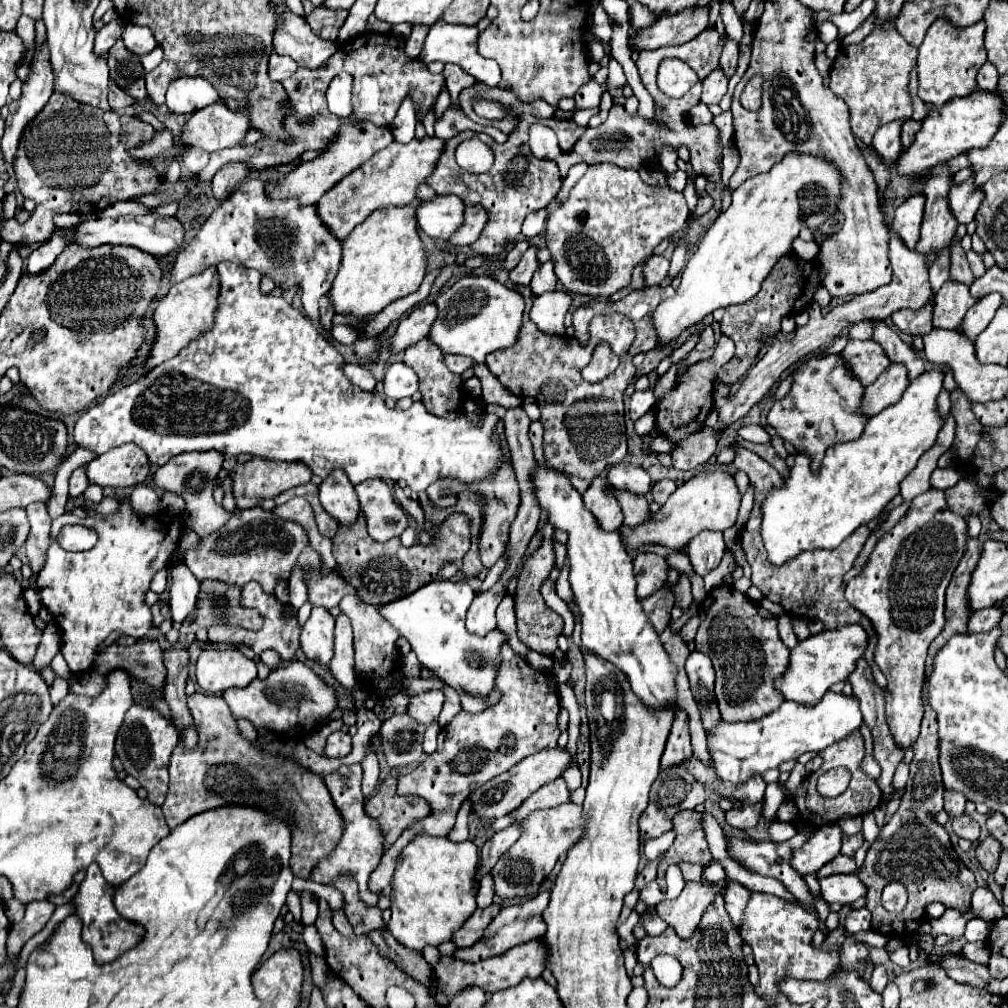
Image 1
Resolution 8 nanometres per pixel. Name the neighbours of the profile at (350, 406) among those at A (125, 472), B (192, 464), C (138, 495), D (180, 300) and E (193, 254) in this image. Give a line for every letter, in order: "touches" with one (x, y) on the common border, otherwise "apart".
A: touches (128, 443)
B: touches (193, 450)
C: apart
D: touches (205, 332)
E: touches (241, 265)

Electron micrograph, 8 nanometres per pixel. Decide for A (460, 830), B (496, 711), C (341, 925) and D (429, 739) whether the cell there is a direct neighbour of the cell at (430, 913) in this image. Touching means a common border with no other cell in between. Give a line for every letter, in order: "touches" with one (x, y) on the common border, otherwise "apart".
A: touches (456, 842)
B: touches (406, 845)
C: apart
D: apart

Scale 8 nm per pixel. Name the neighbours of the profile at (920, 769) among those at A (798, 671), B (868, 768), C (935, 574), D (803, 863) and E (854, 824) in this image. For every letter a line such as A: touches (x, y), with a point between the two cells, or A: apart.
A: apart
B: apart
C: touches (919, 735)
D: apart
E: apart

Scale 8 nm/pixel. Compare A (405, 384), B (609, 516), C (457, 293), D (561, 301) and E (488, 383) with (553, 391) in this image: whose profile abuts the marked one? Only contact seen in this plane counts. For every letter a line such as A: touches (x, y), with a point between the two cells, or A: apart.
A: apart
B: touches (597, 476)
C: touches (506, 348)
D: touches (544, 330)
E: touches (496, 377)

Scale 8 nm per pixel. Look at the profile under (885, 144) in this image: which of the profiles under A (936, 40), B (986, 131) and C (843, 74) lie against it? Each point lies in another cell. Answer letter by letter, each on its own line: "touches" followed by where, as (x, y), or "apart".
A: apart
B: touches (899, 156)
C: touches (882, 125)

